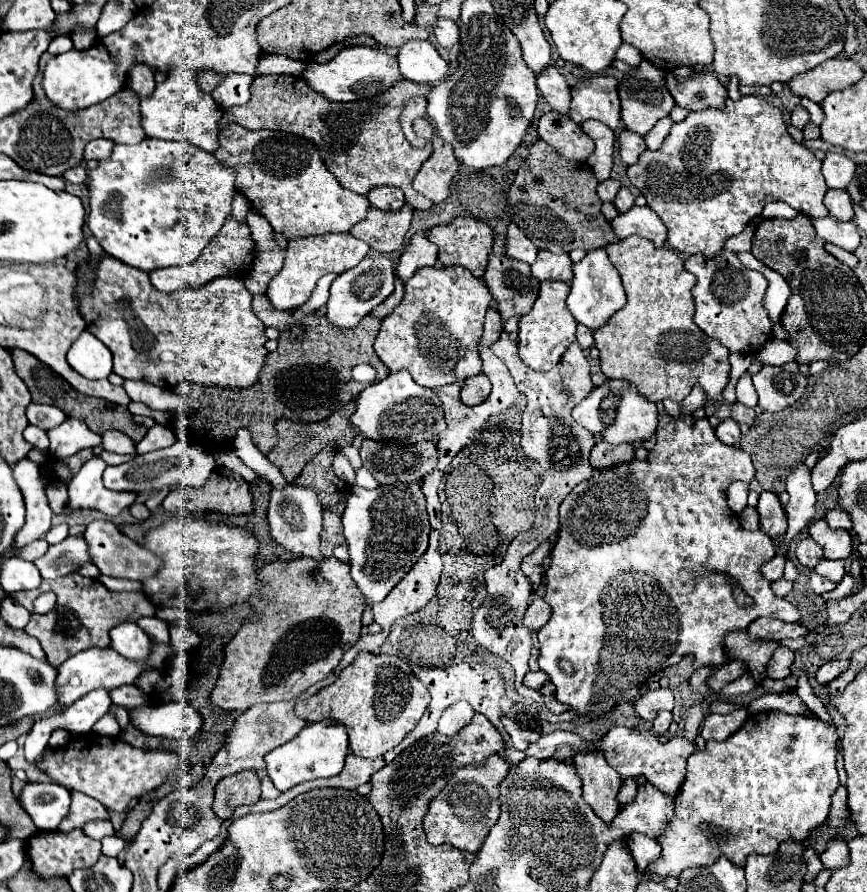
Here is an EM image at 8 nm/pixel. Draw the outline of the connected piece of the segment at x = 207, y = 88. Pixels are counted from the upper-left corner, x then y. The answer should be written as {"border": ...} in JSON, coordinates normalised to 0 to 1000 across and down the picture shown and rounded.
{"border":[[[240,80],[228,82],[227,84],[227,92],[230,96],[239,104],[245,104],[245,102],[254,95],[254,91],[256,91],[256,89],[258,89],[256,84],[251,84],[251,82],[240,82]]]}

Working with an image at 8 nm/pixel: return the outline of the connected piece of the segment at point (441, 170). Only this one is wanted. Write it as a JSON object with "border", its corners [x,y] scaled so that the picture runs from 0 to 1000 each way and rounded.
{"border":[[[503,147],[498,149],[496,160],[501,163],[501,172],[480,194],[475,210],[498,228],[510,228],[519,219],[519,207],[524,196],[528,194],[531,183],[526,180],[526,176],[521,176],[521,167],[517,167],[517,163],[507,158],[507,151]]]}

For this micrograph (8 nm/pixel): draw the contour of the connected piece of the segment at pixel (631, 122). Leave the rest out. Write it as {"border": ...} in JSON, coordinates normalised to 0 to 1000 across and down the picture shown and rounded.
{"border":[[[745,66],[731,80],[722,82],[722,86],[713,93],[713,104],[715,104],[715,113],[717,113],[717,136],[720,136],[722,145],[727,145],[740,154],[757,140],[759,133],[770,131],[770,127],[780,118],[777,109],[768,100],[768,91],[766,91],[764,80]]]}

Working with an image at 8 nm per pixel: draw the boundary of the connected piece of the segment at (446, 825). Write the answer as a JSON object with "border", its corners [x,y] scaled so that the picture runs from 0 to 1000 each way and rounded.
{"border":[[[565,846],[558,858],[537,858],[521,867],[521,873],[512,880],[512,885],[498,896],[494,911],[489,914],[489,932],[498,947],[524,947],[526,952],[549,956],[565,934],[567,925],[577,914],[574,898],[574,880],[586,869],[588,858],[577,846]]]}

